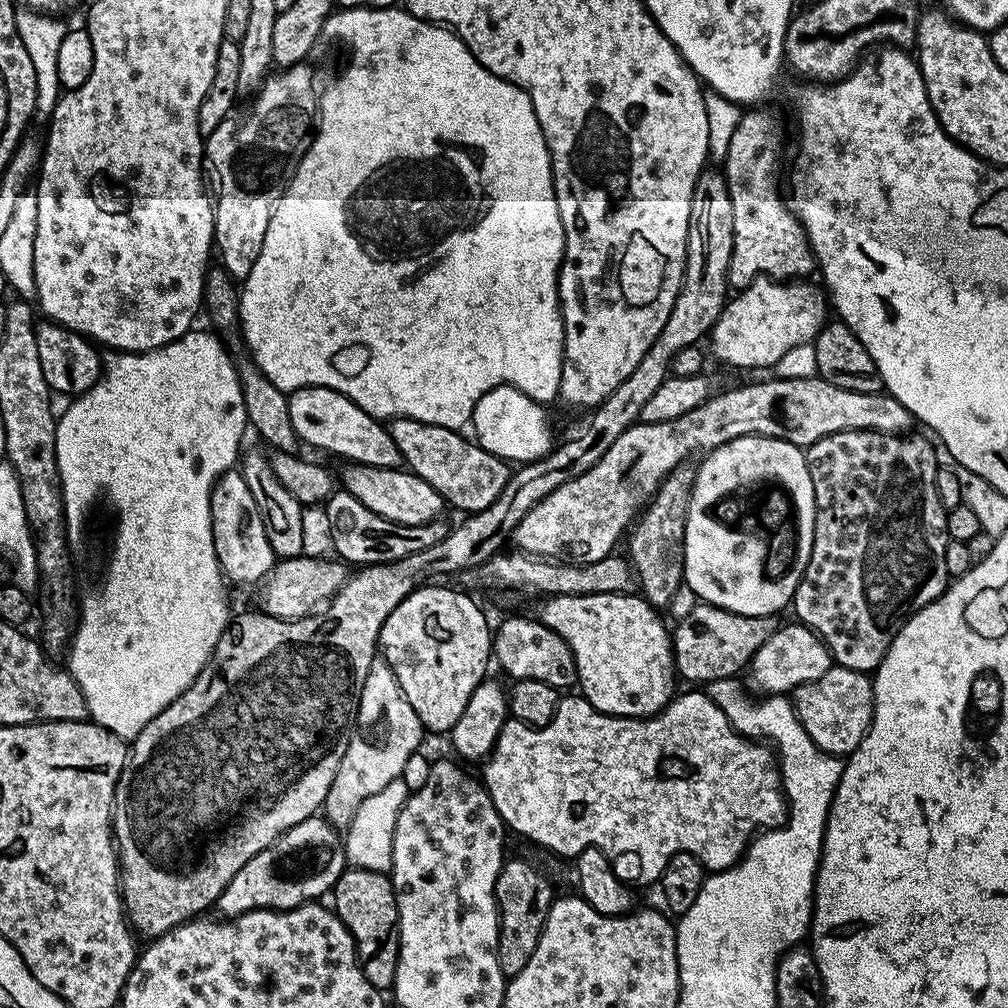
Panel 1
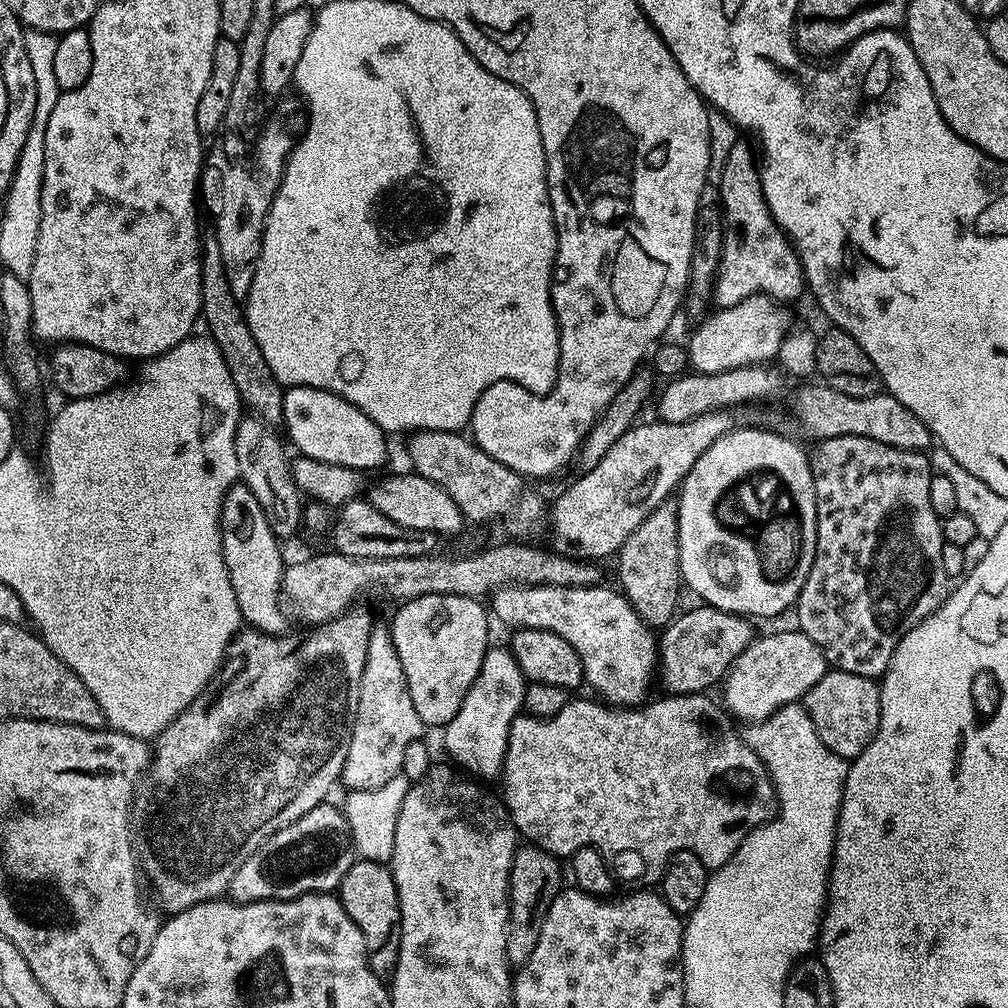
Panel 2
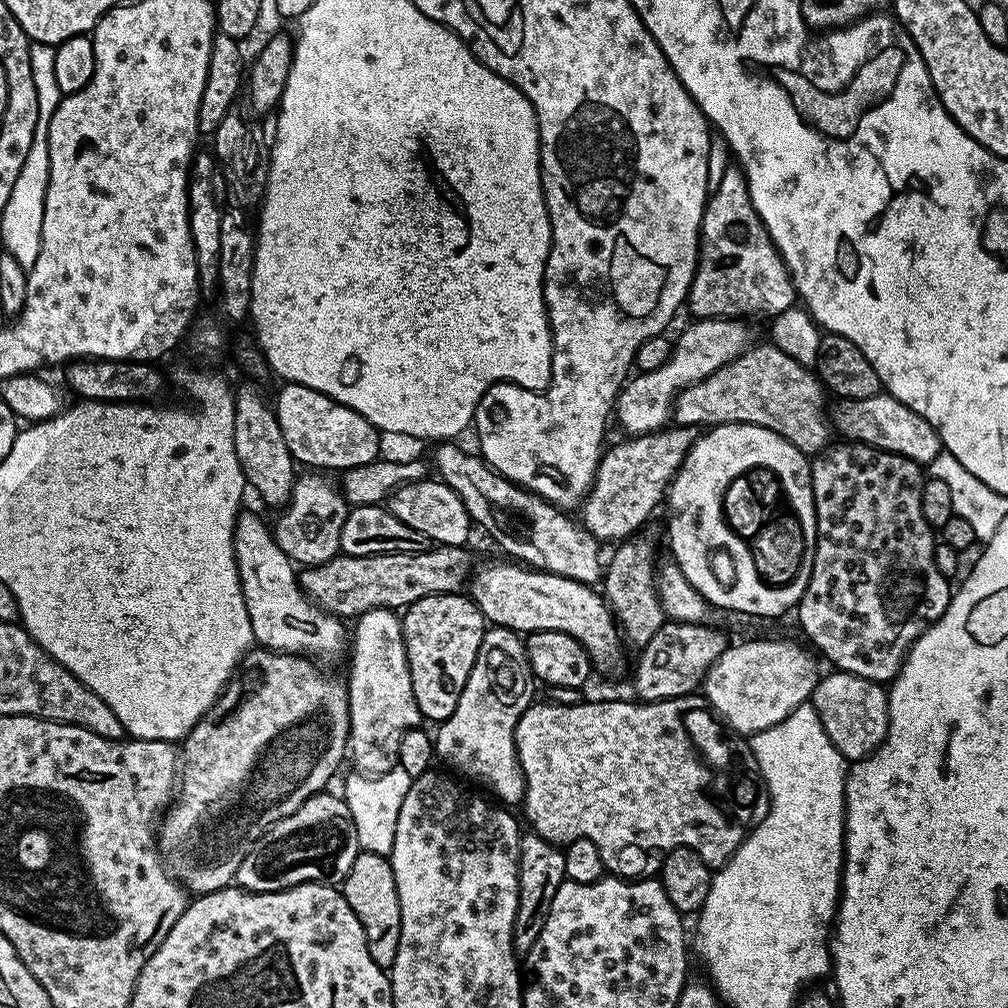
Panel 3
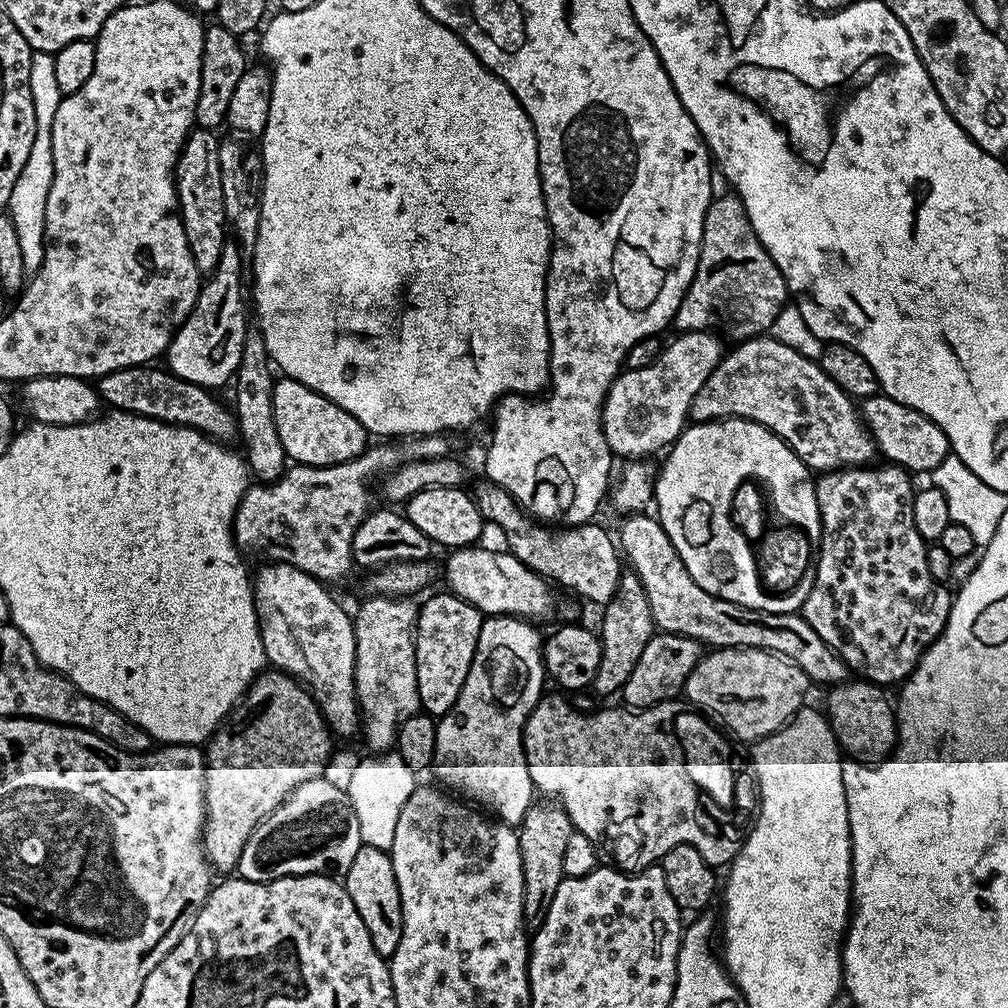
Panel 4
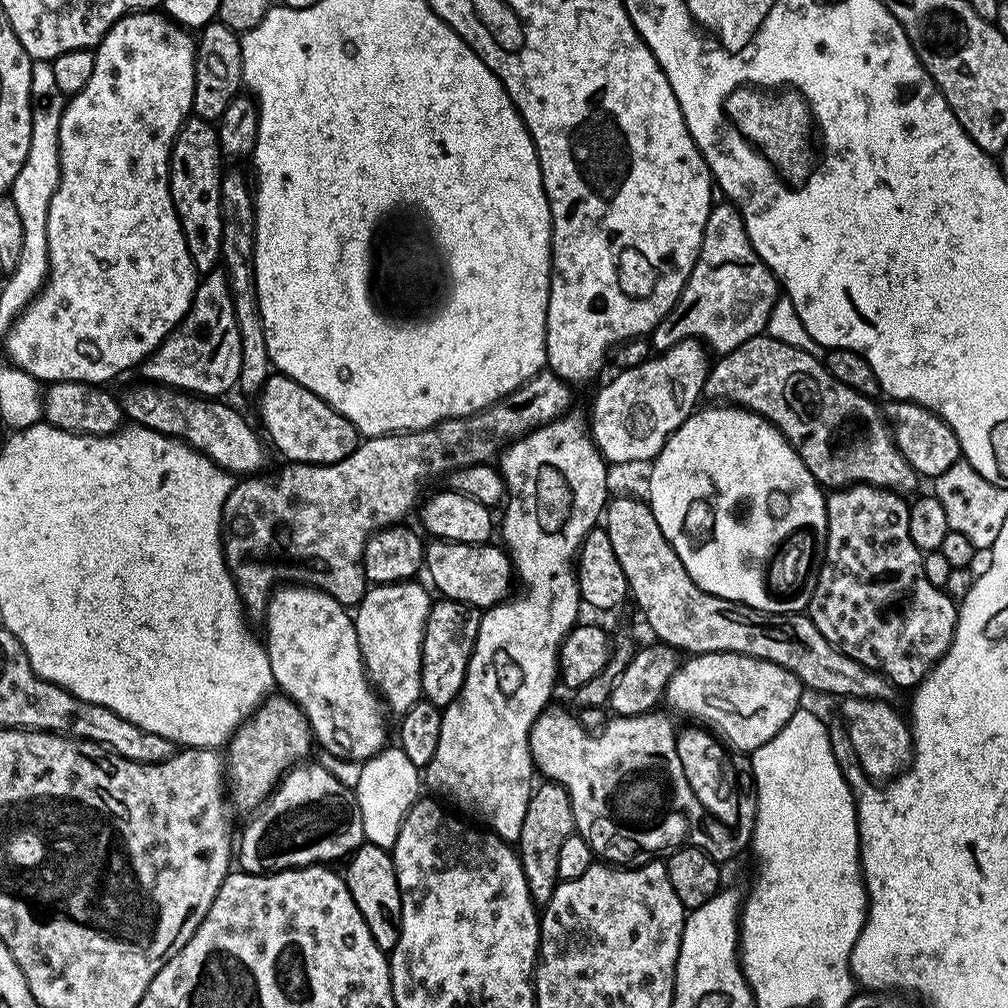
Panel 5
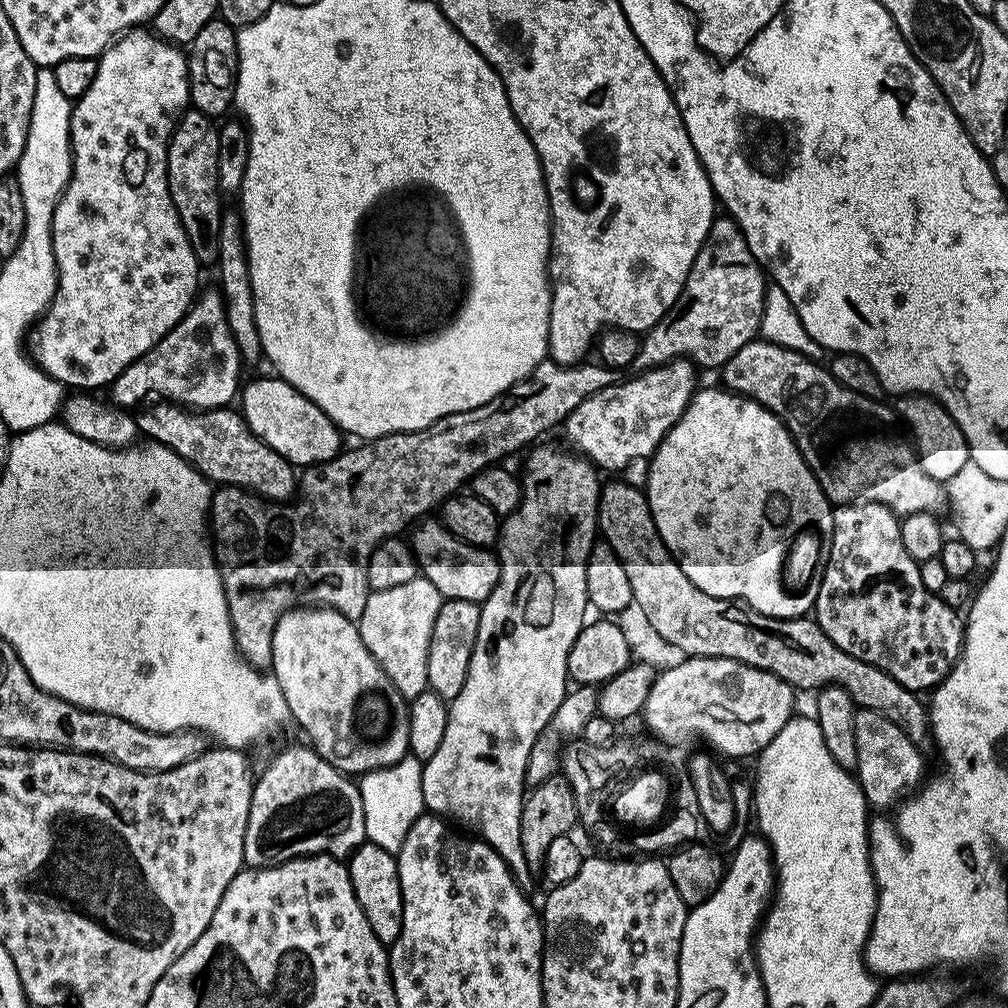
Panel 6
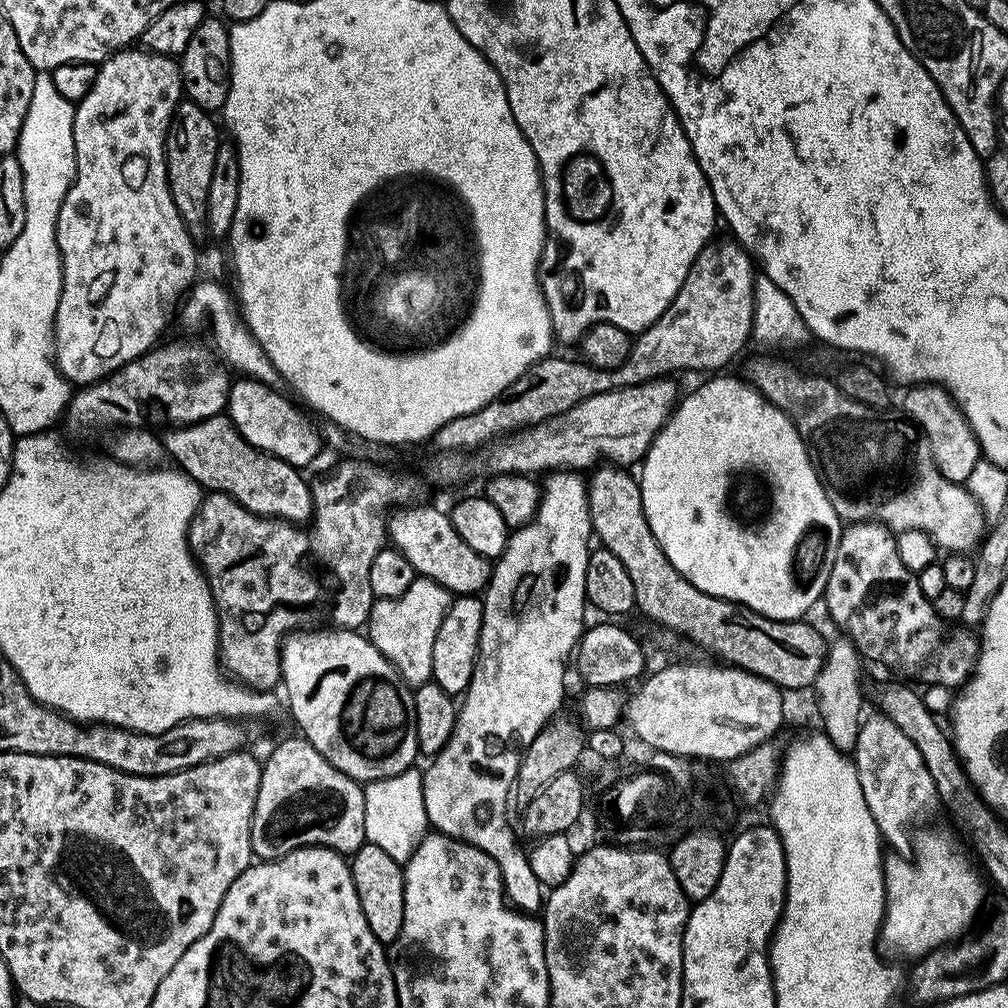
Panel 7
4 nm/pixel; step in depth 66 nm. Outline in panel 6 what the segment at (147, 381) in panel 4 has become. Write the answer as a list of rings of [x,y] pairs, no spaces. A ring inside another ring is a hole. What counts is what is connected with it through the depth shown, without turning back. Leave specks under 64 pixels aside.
[[[171,402],[153,404],[156,404],[153,408],[141,407],[135,413],[136,424],[140,427],[141,433],[157,445],[160,443],[172,448],[173,454],[176,455],[173,457],[190,462],[213,485],[246,488],[269,502],[288,502],[293,499],[298,488],[297,469],[289,464],[286,458],[282,458],[282,454],[278,454],[273,448],[266,446],[266,442],[259,440],[249,430],[247,422],[239,411],[228,406],[193,410]]]

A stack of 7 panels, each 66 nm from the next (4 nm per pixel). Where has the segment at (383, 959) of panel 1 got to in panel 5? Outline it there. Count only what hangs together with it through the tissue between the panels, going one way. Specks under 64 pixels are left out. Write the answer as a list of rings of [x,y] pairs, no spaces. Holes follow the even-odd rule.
[[[365,842],[351,853],[347,864],[346,879],[350,894],[354,898],[354,906],[358,906],[358,914],[362,914],[367,928],[370,929],[370,938],[374,938],[374,942],[385,954],[391,953],[393,946],[398,942],[402,918],[400,887],[392,853],[389,849]]]

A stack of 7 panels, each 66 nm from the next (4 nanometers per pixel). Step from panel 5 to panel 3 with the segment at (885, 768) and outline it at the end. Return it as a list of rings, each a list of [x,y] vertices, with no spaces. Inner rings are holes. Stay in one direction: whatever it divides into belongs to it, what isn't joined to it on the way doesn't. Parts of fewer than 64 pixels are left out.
[[[832,670],[829,673],[829,676],[821,675],[817,679],[810,703],[822,722],[822,730],[826,730],[830,742],[844,755],[845,761],[867,760],[888,733],[888,694],[885,685],[849,672]]]

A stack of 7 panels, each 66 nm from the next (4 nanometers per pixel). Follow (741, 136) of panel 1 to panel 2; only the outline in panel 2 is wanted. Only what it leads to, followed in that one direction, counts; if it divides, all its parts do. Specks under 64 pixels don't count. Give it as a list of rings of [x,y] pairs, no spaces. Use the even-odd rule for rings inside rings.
[[[738,142],[730,149],[726,157],[726,170],[718,185],[722,205],[722,223],[724,225],[724,252],[720,256],[720,265],[716,271],[716,286],[712,289],[712,300],[717,309],[729,308],[751,296],[769,296],[777,302],[796,300],[805,295],[804,267],[800,265],[800,256],[792,246],[791,240],[776,225],[775,218],[766,206],[766,198],[760,185],[760,170],[754,148],[744,142]]]

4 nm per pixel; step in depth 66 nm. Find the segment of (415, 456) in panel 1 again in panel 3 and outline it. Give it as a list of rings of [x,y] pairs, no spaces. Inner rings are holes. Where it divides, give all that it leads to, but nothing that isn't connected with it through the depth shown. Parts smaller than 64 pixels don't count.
[[[440,442],[430,455],[430,464],[435,475],[443,480],[458,498],[462,498],[462,506],[470,514],[473,525],[477,529],[485,528],[510,555],[513,561],[529,568],[537,569],[541,572],[552,572],[555,576],[565,576],[574,582],[582,582],[593,586],[599,585],[602,580],[602,560],[600,564],[601,541],[591,536],[583,526],[571,520],[571,515],[565,514],[561,509],[554,507],[541,496],[536,496],[532,492],[526,491],[518,484],[513,484],[507,480],[500,472],[495,472],[479,455],[471,456],[468,452],[463,452],[456,445],[456,442]]]

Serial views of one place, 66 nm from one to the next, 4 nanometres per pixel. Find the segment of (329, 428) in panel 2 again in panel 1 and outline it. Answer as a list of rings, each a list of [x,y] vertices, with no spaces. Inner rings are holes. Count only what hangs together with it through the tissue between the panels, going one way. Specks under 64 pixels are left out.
[[[300,388],[297,392],[291,393],[288,398],[290,406],[290,422],[294,422],[296,436],[305,445],[317,448],[320,452],[333,452],[341,456],[341,461],[353,464],[365,464],[366,466],[378,466],[379,468],[401,467],[400,451],[394,446],[394,438],[388,433],[387,427],[376,417],[366,414],[350,398],[346,398],[340,392],[329,388]]]

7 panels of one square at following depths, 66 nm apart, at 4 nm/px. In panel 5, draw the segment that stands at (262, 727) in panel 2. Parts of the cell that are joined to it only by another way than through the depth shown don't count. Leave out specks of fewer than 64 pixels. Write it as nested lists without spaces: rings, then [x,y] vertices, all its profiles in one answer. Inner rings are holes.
[[[283,694],[269,695],[268,699],[236,729],[226,745],[226,788],[230,793],[231,807],[241,808],[245,814],[259,808],[271,796],[272,789],[279,784],[289,768],[309,759],[308,751],[311,748],[314,748],[312,728],[299,706]]]

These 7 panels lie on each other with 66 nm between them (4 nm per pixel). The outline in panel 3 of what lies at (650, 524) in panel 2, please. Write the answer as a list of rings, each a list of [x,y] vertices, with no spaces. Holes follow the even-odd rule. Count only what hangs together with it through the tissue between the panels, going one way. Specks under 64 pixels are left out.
[[[636,534],[615,545],[616,553],[612,561],[607,561],[602,572],[602,595],[616,617],[617,625],[623,639],[636,650],[645,648],[662,630],[666,617],[662,610],[660,595],[656,589],[658,575],[658,559],[656,560],[656,544],[645,534]]]

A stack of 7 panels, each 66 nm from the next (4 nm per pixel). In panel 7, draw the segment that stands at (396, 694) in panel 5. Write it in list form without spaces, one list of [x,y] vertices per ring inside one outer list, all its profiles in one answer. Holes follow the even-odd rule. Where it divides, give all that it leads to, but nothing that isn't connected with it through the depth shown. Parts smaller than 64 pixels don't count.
[[[417,578],[406,594],[393,600],[376,600],[373,603],[366,625],[367,638],[413,690],[432,680],[434,638],[438,638],[438,626],[442,626],[442,618],[453,599],[453,593],[438,582]]]

